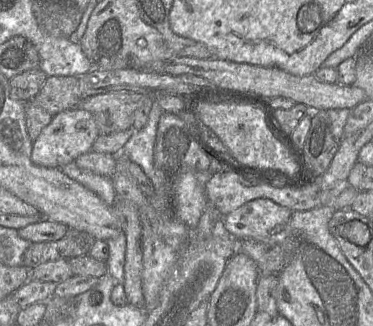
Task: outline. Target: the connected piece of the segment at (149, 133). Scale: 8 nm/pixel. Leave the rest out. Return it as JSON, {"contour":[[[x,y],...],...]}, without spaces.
{"contour":[[[154,101],[146,125],[141,130],[132,130],[132,136],[122,150],[122,153],[143,169],[155,190],[161,187],[163,176],[154,163],[158,122],[163,112],[159,103]]]}

